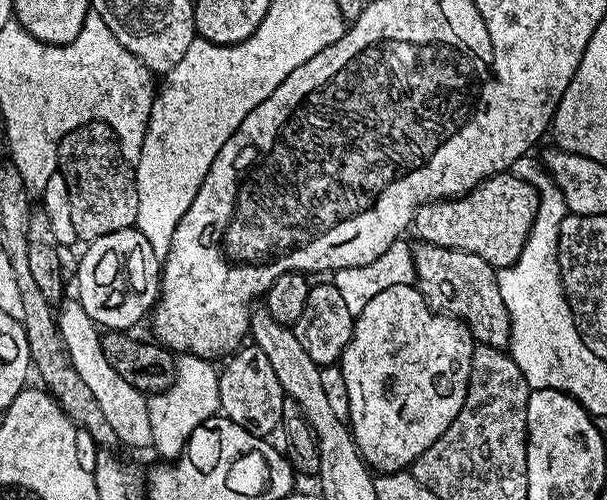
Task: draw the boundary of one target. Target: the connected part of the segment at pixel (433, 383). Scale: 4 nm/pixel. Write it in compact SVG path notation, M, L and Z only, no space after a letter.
M398 287L387 291L379 291L379 295L375 295L375 299L371 299L371 303L367 303L367 307L363 307L361 314L354 320L353 338L350 339L343 351L339 366L343 373L343 380L347 385L347 395L350 401L358 406L359 404L373 405L373 417L354 416L351 421L353 439L357 443L357 450L361 452L361 458L365 460L366 466L372 467L381 473L399 473L408 470L413 461L419 459L419 455L423 455L423 451L427 451L427 447L431 447L431 443L435 443L435 439L439 439L439 435L443 435L443 431L447 431L447 427L451 427L455 415L459 415L459 411L463 407L469 388L474 344L469 328L466 327L463 321L440 311L434 312L423 299L421 292L415 287Z

